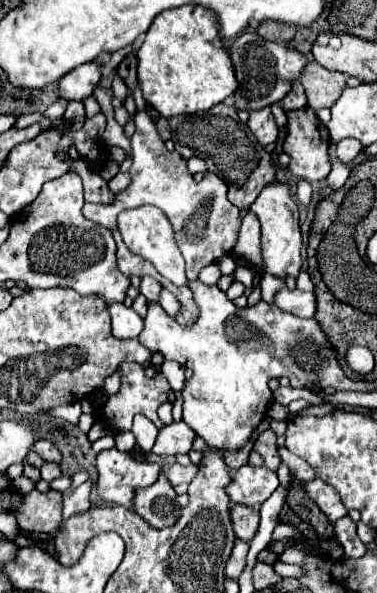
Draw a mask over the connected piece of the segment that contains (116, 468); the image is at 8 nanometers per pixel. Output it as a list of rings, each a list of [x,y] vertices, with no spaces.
[[[110,448],[102,450],[96,456],[96,470],[98,470],[96,482],[98,496],[106,502],[120,504],[132,510],[134,492],[158,480],[160,464],[138,462],[130,454]]]

